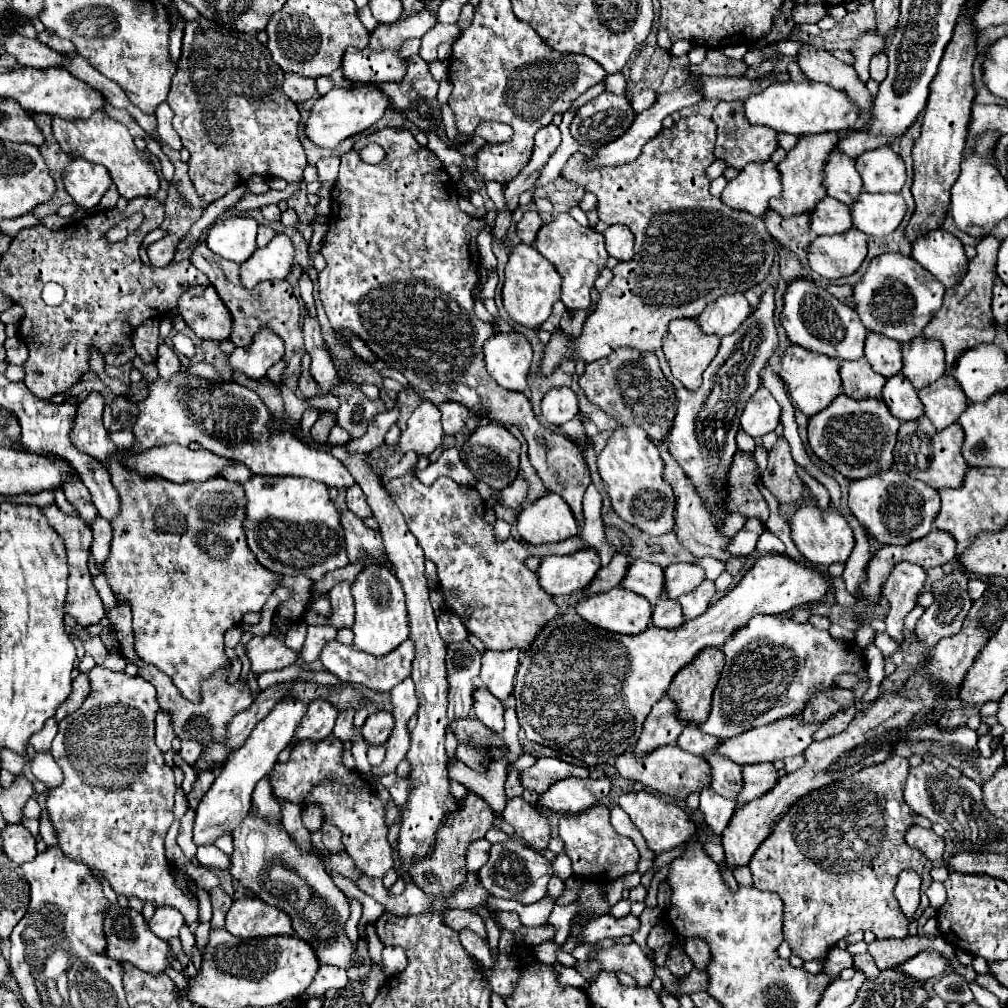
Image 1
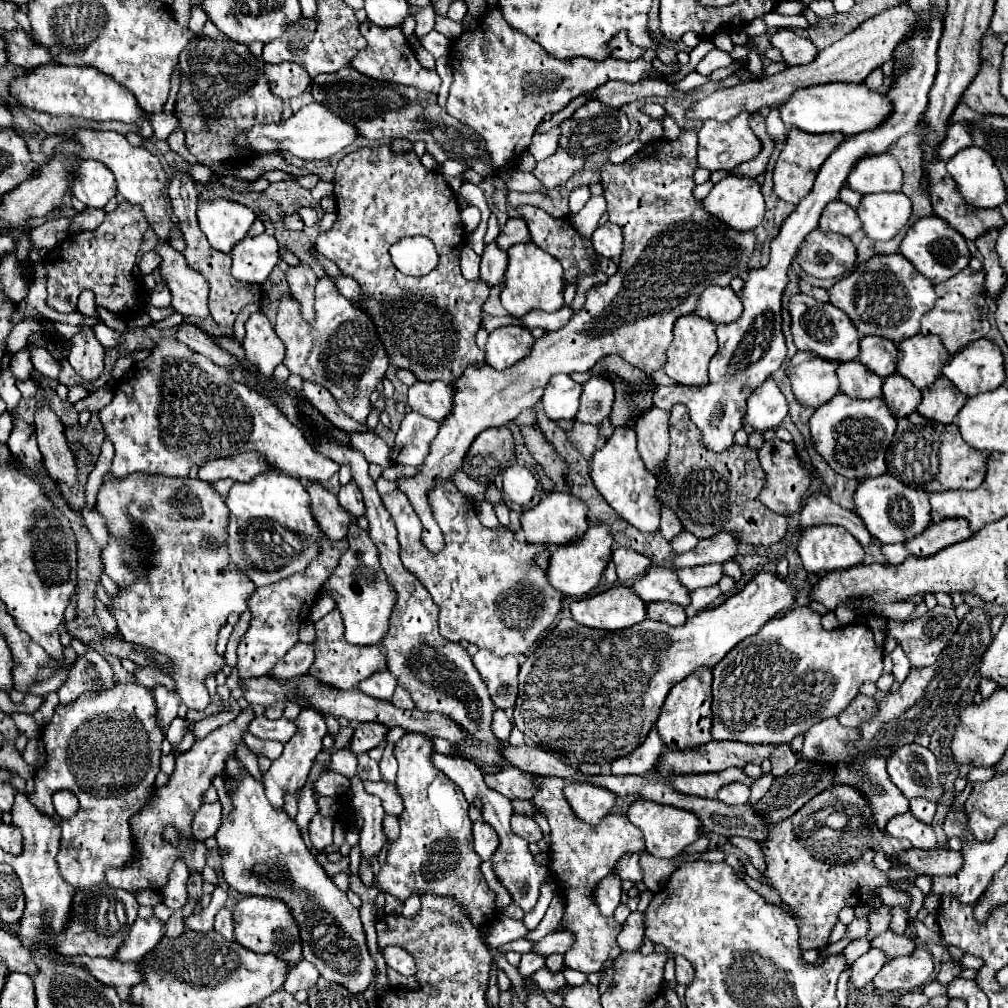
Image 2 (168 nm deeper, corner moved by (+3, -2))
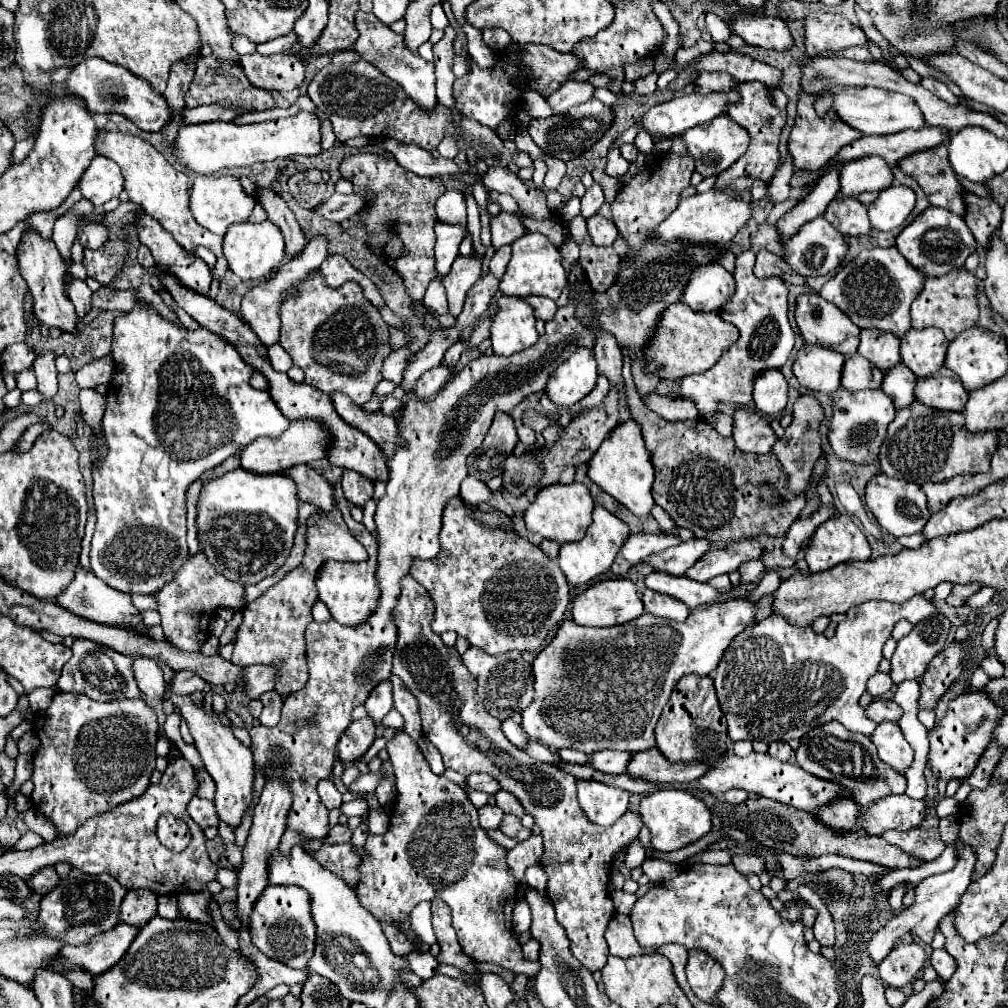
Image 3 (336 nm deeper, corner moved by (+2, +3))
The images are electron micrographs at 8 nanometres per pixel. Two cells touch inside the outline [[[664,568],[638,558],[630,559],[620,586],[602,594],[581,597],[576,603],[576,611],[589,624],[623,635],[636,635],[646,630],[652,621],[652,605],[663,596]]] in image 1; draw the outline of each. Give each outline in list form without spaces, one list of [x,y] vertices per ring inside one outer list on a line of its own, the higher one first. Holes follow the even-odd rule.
[[[638,558],[630,559],[620,585],[626,590],[640,594],[654,605],[663,596],[664,568]]]
[[[616,586],[602,594],[581,597],[576,603],[576,611],[589,624],[623,635],[636,635],[646,630],[652,621],[652,604],[640,594]]]

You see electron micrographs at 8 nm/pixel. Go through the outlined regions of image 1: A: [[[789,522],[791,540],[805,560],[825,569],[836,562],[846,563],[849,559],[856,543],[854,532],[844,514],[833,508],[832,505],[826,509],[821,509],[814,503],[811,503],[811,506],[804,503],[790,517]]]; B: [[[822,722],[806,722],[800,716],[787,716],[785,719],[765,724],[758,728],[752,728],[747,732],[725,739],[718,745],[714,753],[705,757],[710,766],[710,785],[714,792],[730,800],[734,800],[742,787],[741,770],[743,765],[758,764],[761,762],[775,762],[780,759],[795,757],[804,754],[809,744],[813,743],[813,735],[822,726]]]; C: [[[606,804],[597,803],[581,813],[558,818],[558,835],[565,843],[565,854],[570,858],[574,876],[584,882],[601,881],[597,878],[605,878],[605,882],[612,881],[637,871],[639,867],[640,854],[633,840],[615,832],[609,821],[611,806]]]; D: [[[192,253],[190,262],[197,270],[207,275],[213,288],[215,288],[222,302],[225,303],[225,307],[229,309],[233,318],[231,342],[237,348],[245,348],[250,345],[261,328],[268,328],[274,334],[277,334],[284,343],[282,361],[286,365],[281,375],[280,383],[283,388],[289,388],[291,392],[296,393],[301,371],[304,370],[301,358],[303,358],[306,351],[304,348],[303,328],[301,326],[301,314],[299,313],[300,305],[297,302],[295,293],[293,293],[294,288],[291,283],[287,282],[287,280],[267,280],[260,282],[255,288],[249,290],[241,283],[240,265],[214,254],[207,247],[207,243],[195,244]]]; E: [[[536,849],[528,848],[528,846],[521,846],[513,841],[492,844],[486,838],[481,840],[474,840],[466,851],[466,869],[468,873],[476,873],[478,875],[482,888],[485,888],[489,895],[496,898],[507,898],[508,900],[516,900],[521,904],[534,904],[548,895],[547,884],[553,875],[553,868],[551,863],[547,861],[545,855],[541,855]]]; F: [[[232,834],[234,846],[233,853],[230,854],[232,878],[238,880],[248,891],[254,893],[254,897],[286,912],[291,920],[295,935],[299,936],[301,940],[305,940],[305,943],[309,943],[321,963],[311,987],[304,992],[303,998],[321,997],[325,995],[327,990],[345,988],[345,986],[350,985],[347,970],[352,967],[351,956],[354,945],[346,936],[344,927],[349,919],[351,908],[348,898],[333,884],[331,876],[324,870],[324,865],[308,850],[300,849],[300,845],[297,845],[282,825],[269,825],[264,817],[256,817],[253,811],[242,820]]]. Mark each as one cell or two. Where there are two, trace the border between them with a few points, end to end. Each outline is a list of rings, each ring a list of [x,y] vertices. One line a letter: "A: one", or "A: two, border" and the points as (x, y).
A: one
B: two, border (714, 752), (722, 754), (742, 766)
C: one
D: one
E: two, border (492, 845), (489, 849), (488, 859), (475, 872)
F: two, border (321, 964), (328, 963), (349, 967)

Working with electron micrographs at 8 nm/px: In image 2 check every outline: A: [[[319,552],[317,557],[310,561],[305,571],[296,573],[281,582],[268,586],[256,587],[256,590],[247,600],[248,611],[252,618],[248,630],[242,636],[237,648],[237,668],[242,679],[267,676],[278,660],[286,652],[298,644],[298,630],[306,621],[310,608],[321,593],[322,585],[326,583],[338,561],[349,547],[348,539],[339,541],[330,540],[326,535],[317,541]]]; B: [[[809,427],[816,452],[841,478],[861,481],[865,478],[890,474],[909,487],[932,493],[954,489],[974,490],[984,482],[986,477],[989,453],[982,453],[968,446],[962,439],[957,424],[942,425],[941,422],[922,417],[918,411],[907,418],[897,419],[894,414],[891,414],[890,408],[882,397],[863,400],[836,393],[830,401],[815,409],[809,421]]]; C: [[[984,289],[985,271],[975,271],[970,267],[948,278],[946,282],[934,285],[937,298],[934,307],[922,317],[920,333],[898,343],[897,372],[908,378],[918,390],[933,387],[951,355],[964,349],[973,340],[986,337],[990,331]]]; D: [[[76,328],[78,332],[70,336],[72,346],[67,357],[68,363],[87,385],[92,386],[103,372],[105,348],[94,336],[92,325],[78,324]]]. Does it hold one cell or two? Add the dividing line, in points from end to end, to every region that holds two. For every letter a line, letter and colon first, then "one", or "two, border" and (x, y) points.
A: one
B: two, border (897, 419), (896, 427), (885, 453), (884, 461), (887, 473)
C: two, border (920, 333), (924, 335), (937, 335), (941, 339), (942, 345), (951, 354)
D: one

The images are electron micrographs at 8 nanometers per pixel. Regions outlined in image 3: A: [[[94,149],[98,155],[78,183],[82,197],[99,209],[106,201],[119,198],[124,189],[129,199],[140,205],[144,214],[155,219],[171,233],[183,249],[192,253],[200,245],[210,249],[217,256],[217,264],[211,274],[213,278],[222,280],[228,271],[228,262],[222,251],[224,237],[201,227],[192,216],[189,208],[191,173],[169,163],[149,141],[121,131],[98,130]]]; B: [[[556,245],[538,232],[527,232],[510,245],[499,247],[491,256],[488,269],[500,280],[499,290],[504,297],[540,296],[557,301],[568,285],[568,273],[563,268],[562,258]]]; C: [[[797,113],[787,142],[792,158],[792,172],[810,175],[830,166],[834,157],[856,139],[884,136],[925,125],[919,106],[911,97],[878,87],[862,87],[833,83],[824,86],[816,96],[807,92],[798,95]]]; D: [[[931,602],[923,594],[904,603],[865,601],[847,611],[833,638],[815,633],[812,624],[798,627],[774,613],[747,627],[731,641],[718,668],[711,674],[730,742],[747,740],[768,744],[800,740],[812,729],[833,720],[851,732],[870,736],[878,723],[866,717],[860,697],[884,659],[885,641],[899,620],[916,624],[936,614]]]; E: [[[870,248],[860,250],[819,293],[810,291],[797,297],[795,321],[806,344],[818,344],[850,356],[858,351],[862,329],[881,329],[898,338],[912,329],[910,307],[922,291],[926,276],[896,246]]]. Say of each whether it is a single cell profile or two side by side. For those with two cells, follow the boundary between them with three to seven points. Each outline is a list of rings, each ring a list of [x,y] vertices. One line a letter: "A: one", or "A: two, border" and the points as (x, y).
A: two, border (98, 154), (107, 156), (120, 168), (124, 188)
B: two, border (511, 244), (509, 260), (500, 280)
C: two, border (816, 96), (812, 106), (818, 116), (822, 117), (831, 112), (863, 136)
D: one
E: two, border (817, 293), (836, 304), (861, 329)

